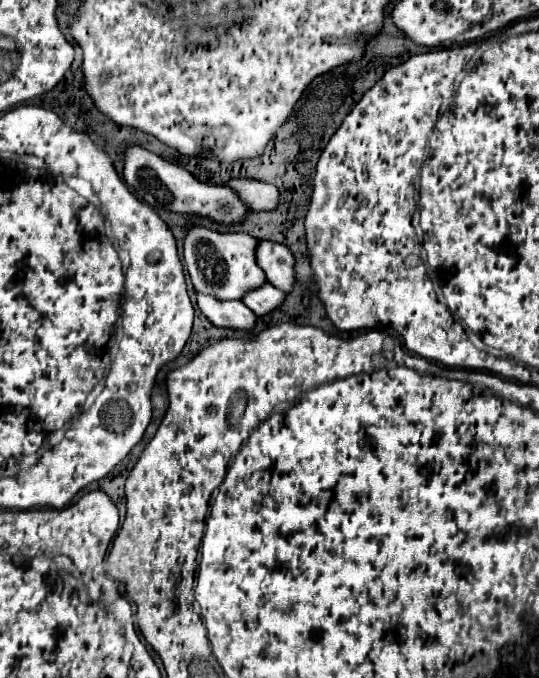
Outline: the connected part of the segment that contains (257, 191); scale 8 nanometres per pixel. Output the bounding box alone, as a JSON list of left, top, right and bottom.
[226,180,280,212]

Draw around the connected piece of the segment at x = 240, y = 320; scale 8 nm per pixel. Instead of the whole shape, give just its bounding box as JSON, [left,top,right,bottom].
[198,294,256,332]

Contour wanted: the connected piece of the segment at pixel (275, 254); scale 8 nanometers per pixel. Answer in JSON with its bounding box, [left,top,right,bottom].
[256,242,296,294]

